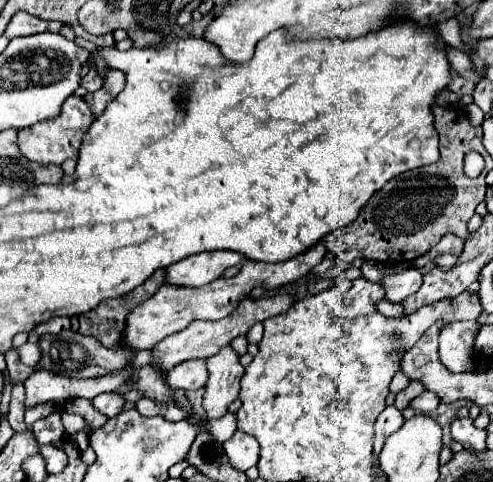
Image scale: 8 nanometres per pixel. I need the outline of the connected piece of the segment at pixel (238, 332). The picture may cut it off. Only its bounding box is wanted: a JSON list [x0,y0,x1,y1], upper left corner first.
[150,294,292,374]

